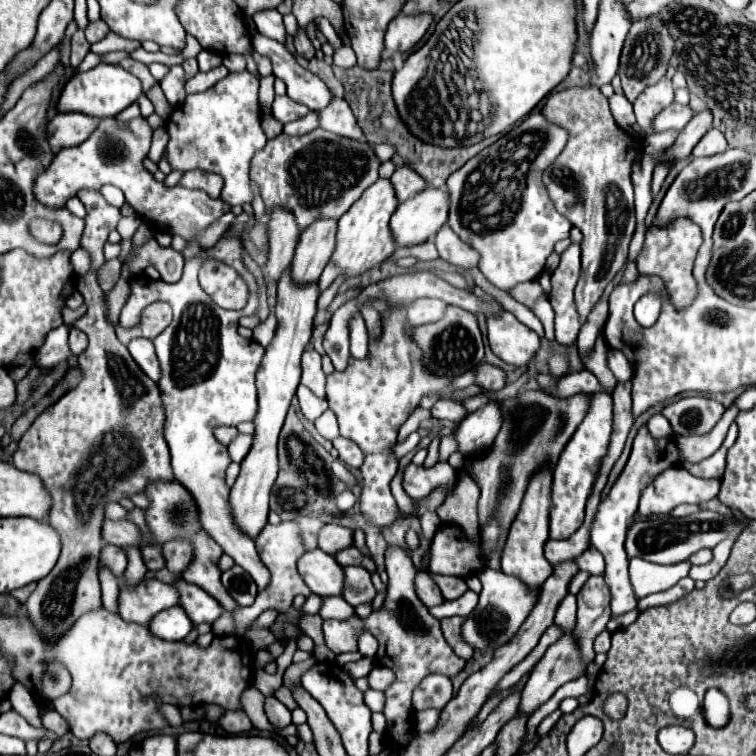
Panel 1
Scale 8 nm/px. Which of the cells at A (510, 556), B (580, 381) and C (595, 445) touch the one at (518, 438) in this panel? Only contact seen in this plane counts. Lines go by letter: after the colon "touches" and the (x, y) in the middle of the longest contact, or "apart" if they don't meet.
A: touches (524, 493)
B: touches (570, 395)
C: touches (574, 431)

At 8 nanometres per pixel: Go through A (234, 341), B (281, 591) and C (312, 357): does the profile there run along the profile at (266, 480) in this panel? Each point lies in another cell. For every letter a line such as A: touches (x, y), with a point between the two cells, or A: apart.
A: touches (234, 519)
B: touches (259, 532)
C: touches (301, 366)

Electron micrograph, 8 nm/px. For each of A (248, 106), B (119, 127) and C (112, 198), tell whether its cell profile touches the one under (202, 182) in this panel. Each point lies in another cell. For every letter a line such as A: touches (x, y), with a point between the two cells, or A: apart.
A: touches (210, 172)
B: touches (199, 189)
C: apart

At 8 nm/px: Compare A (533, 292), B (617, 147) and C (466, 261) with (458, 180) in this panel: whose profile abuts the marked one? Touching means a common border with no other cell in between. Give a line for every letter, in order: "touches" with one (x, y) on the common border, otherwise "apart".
A: touches (522, 282)
B: touches (552, 163)
C: touches (466, 242)

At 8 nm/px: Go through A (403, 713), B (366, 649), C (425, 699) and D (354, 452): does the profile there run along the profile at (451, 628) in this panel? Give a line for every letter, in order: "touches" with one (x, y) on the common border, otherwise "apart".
A: touches (449, 644)
B: apart
C: apart
D: apart

